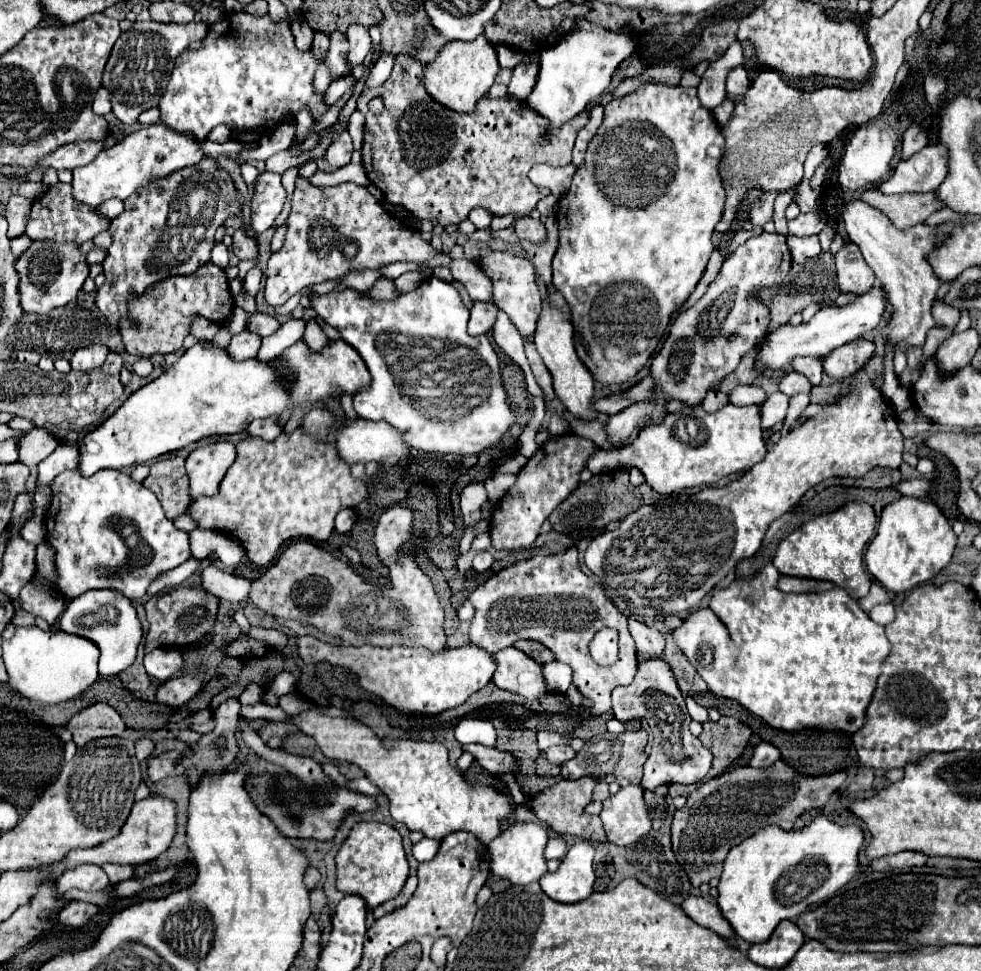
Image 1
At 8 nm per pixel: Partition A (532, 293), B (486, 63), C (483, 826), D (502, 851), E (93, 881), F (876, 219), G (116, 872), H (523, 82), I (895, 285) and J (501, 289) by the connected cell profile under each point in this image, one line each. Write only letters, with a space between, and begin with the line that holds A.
A J
B
C
D
E
F I
G
H

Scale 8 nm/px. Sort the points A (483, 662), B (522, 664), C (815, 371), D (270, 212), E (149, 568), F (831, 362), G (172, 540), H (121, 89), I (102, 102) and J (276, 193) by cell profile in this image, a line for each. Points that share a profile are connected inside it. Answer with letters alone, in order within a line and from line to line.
A
B
C
D J
E G
F
H
I

